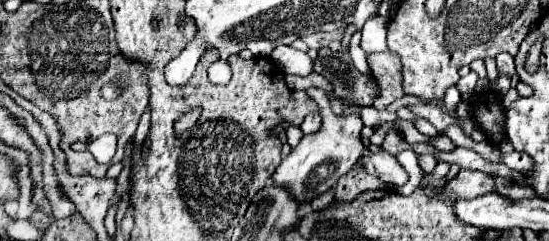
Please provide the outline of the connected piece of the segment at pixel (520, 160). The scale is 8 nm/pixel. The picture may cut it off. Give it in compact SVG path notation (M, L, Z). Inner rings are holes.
M513 151L509 155L501 153L501 163L505 163L513 171L525 171L525 167L527 167L527 171L531 169L531 157L527 157L525 153L517 153L517 151Z

